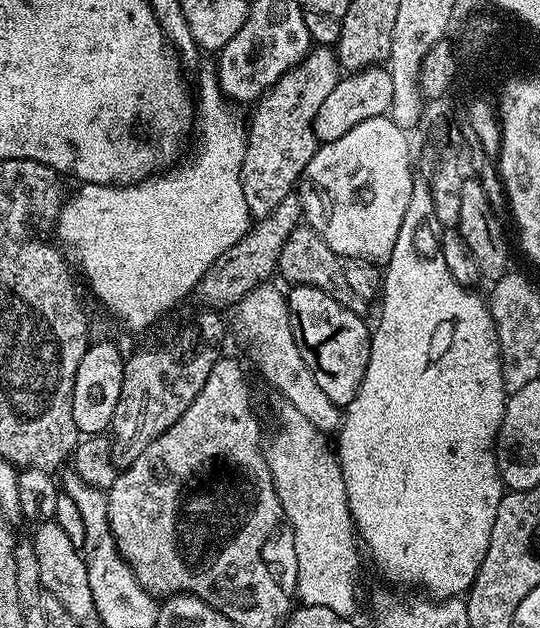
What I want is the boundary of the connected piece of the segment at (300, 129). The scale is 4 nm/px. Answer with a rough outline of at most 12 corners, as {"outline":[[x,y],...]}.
{"outline":[[313,46],[255,104],[242,193],[259,221],[293,194],[342,78]]}

